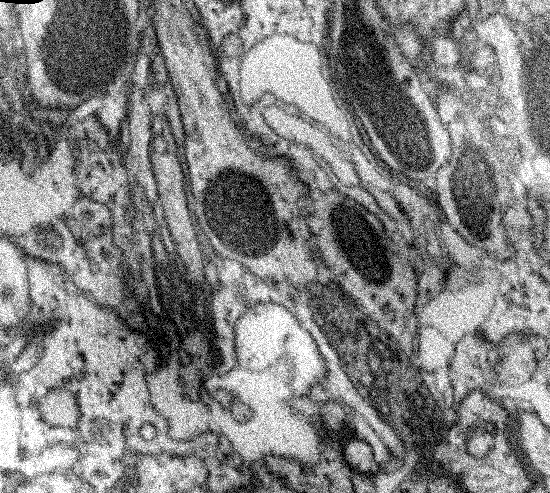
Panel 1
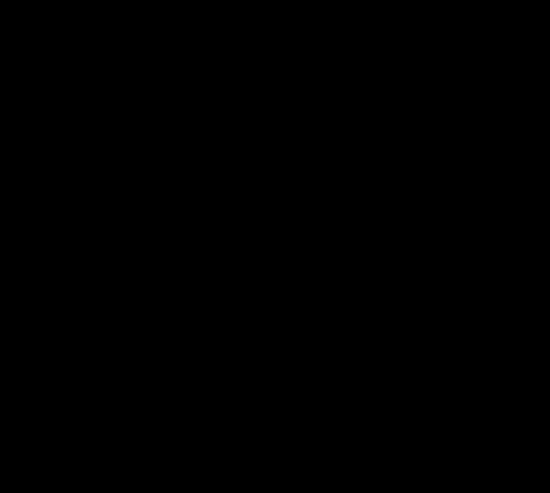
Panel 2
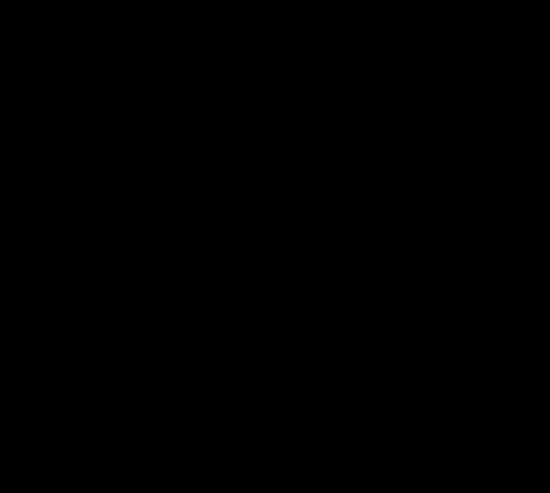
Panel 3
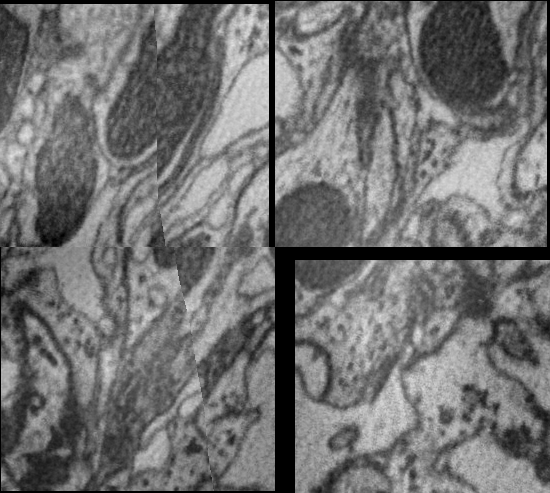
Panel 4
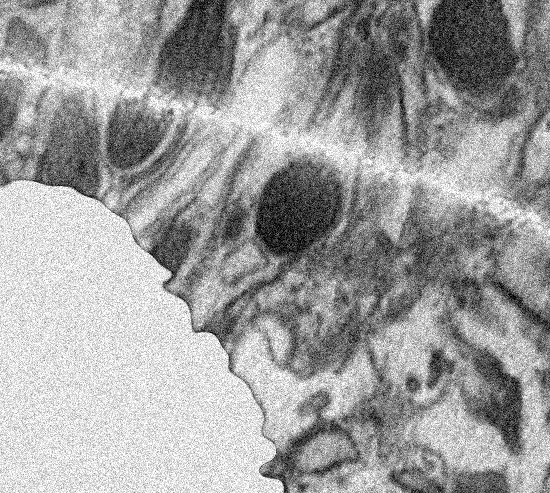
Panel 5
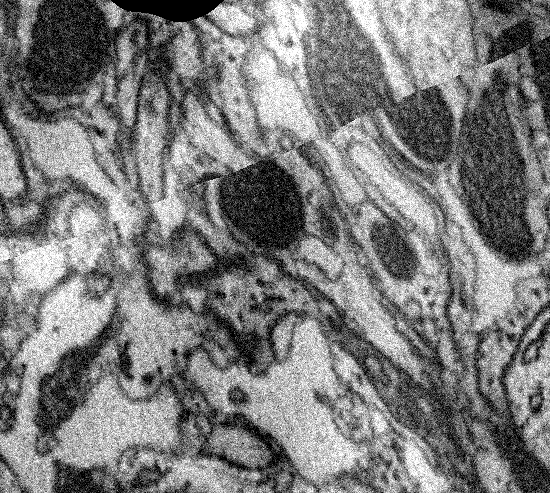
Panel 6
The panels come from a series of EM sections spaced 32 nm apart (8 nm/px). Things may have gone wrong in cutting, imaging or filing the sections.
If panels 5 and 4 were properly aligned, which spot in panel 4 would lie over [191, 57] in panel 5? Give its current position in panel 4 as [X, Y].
[178, 73]

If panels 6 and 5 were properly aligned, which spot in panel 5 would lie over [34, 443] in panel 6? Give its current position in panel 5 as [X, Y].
[526, 448]

